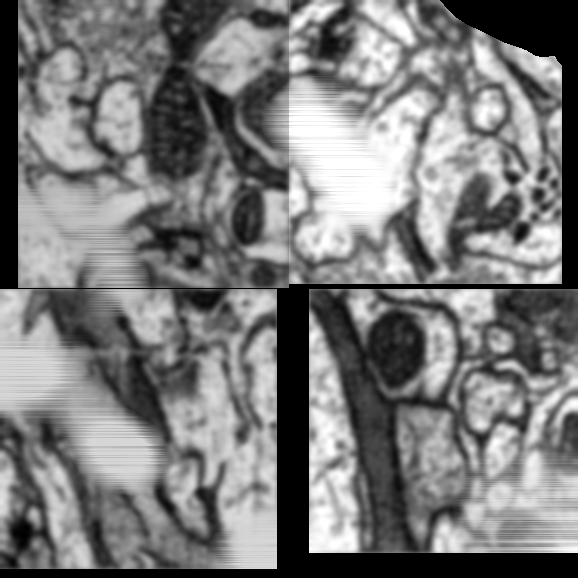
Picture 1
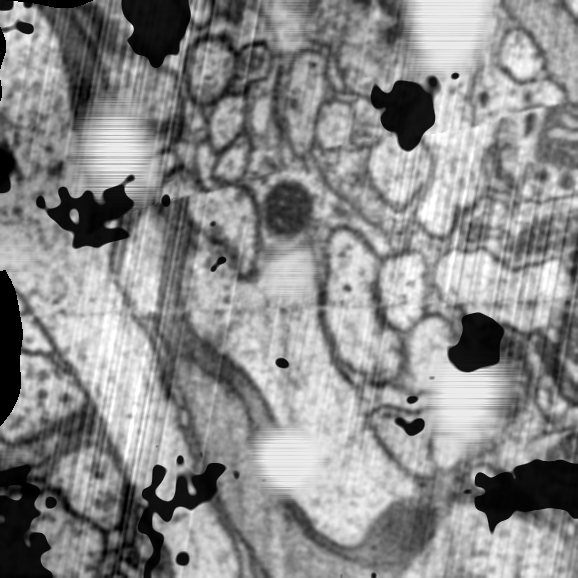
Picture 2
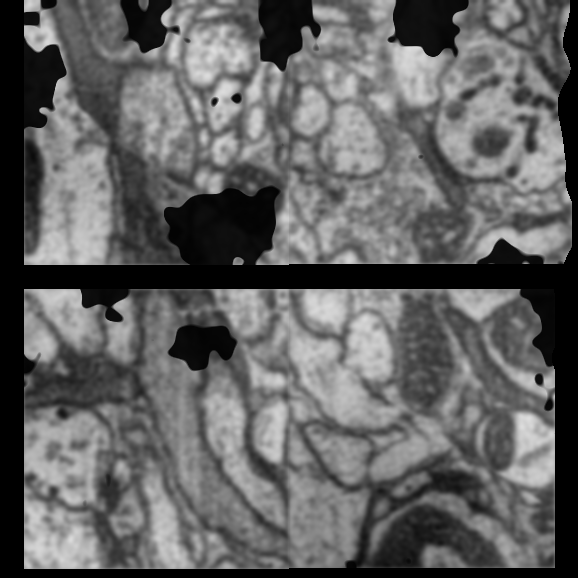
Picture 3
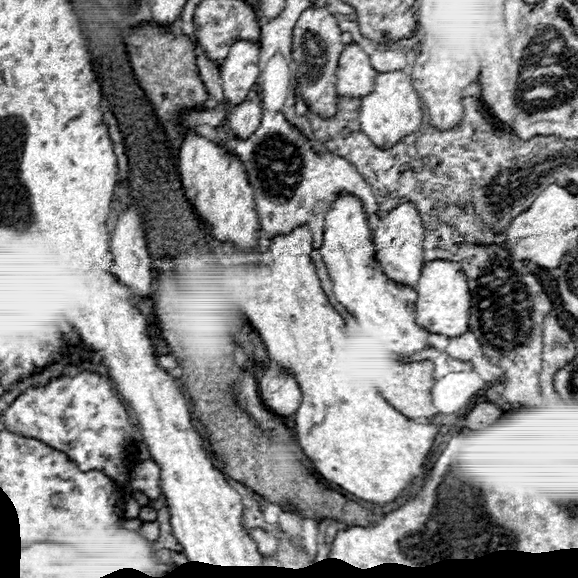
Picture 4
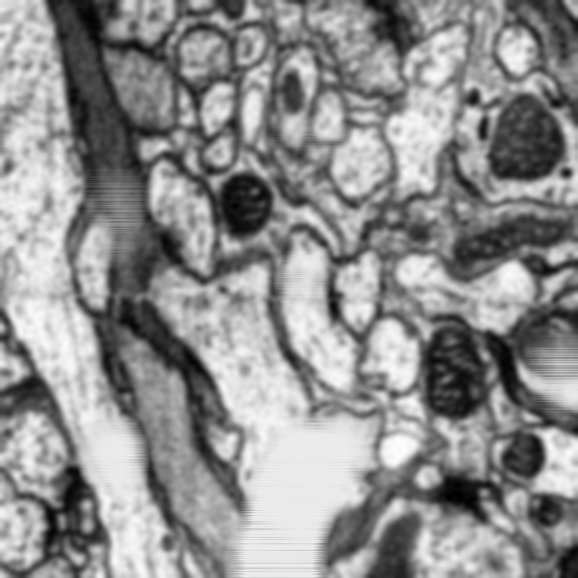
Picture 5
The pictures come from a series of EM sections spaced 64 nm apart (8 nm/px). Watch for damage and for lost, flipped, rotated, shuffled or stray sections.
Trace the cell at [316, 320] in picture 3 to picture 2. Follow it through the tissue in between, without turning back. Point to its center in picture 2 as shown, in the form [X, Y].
[401, 287]

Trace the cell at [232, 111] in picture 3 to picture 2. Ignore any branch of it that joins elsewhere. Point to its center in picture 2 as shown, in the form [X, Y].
[228, 117]

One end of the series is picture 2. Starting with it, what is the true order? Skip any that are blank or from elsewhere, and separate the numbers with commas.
2, 5, 4, 1, 3

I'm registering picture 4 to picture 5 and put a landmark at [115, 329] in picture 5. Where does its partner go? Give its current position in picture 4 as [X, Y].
[161, 297]

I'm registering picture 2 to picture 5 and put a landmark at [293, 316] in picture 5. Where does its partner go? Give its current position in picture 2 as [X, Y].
[340, 323]

